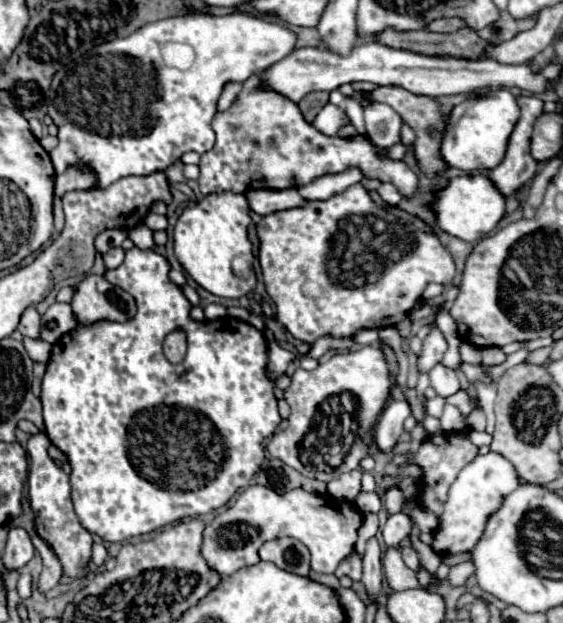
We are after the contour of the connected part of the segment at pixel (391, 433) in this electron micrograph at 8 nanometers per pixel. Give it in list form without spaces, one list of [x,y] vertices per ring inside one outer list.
[[[388,401],[374,427],[374,441],[382,453],[390,455],[396,449],[398,439],[404,433],[404,419],[410,417],[410,413],[412,411],[406,401]]]

